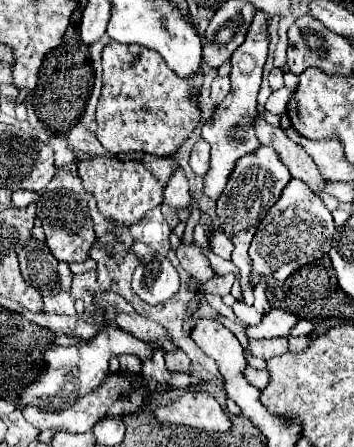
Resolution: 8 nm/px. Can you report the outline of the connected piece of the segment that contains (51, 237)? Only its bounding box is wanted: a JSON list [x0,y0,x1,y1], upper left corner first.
[38,189,96,263]

